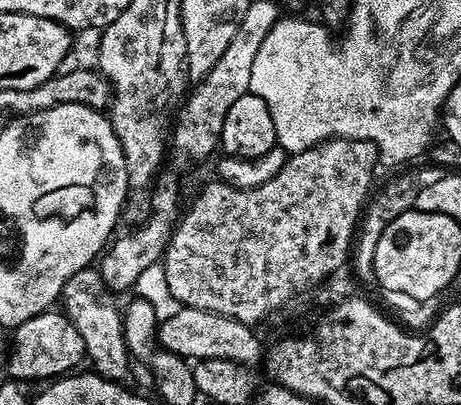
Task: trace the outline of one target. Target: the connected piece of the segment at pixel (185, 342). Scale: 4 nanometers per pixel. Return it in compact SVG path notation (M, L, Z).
M179 306L176 313L165 316L156 327L156 343L161 350L170 351L187 361L227 359L233 363L254 365L264 355L264 346L249 323L241 323L227 315L204 309Z

